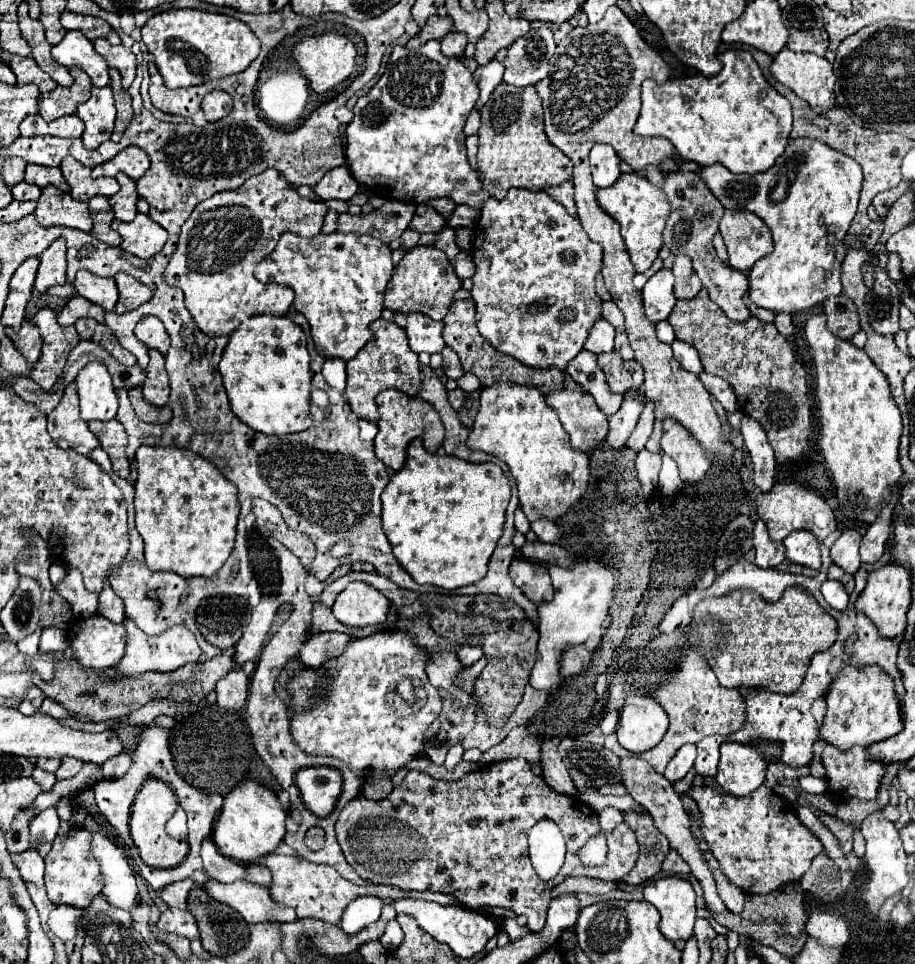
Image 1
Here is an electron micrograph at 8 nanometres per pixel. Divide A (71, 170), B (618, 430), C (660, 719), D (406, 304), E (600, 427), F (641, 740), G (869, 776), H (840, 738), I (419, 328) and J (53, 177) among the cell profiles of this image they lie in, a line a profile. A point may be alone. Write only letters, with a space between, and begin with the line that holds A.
A
B
C F
D
E
G
H
I
J

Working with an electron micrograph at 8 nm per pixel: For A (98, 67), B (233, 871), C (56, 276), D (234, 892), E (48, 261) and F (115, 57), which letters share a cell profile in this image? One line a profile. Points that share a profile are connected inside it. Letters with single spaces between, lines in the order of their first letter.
A
B
C E
D
F

